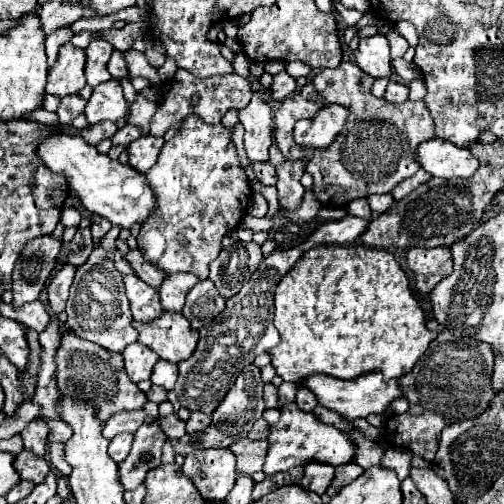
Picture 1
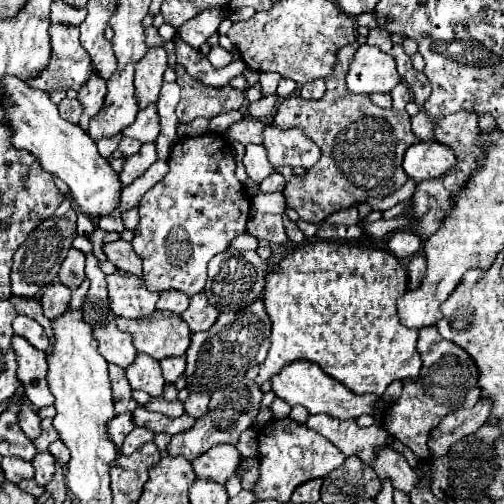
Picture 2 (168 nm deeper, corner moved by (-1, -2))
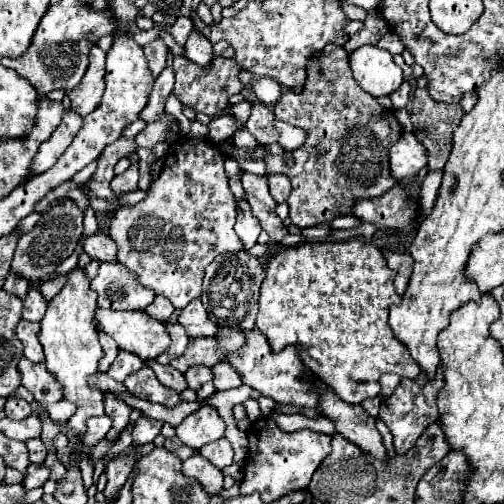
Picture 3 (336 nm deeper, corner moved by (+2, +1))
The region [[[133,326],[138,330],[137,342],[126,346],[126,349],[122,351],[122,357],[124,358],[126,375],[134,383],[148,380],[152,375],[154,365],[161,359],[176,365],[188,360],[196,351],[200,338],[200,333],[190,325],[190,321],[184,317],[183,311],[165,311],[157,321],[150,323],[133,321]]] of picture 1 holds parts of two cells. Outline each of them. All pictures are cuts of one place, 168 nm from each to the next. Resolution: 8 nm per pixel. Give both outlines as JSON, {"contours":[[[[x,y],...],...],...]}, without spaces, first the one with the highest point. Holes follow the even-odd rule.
{"contours":[[[[165,311],[157,321],[133,321],[133,326],[138,330],[137,342],[152,349],[160,359],[176,365],[194,354],[200,338],[183,311]]],[[[140,342],[126,346],[126,349],[122,351],[122,357],[124,358],[126,375],[134,383],[148,380],[152,375],[154,365],[161,360],[158,354]]]]}

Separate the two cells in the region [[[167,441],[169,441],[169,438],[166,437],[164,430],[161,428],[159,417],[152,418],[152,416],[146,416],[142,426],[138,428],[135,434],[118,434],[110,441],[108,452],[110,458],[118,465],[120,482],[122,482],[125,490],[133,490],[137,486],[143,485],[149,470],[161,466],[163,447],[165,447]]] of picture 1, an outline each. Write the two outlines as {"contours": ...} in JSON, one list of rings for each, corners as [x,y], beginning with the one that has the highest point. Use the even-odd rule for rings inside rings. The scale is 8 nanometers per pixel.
{"contours":[[[[146,416],[133,436],[130,453],[118,464],[120,482],[125,490],[133,490],[143,485],[149,470],[161,466],[163,447],[169,441],[161,428],[159,417],[152,416]]],[[[122,433],[115,436],[112,441],[110,441],[108,452],[110,458],[120,464],[123,462],[128,453],[130,453],[134,436],[131,433]]]]}

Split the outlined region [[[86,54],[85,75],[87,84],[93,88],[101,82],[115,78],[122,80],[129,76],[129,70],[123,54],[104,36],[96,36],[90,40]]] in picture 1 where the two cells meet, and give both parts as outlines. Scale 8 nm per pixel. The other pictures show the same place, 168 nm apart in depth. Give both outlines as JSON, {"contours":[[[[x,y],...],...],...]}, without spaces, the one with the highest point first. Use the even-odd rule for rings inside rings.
{"contours":[[[[96,36],[90,40],[86,54],[85,75],[87,84],[93,88],[101,82],[111,80],[107,62],[111,61],[114,46],[104,36]]],[[[114,49],[112,53],[111,61],[107,62],[108,73],[110,73],[111,78],[115,80],[122,80],[129,76],[129,70],[126,60],[124,60],[123,54],[117,49]]]]}

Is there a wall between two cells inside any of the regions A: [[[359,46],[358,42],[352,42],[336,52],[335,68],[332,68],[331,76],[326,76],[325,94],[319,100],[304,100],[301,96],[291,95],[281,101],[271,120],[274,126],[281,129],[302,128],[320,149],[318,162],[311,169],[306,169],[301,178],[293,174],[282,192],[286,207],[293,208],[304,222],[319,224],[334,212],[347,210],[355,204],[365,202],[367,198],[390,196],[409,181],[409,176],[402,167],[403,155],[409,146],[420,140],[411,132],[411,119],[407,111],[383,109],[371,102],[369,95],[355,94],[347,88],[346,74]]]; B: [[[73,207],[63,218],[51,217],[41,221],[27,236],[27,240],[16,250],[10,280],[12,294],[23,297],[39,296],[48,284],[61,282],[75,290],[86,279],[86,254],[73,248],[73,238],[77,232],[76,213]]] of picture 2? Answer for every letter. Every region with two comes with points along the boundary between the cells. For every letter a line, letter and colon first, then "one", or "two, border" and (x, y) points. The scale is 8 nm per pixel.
A: one
B: two, border (72, 247), (59, 266), (57, 280)

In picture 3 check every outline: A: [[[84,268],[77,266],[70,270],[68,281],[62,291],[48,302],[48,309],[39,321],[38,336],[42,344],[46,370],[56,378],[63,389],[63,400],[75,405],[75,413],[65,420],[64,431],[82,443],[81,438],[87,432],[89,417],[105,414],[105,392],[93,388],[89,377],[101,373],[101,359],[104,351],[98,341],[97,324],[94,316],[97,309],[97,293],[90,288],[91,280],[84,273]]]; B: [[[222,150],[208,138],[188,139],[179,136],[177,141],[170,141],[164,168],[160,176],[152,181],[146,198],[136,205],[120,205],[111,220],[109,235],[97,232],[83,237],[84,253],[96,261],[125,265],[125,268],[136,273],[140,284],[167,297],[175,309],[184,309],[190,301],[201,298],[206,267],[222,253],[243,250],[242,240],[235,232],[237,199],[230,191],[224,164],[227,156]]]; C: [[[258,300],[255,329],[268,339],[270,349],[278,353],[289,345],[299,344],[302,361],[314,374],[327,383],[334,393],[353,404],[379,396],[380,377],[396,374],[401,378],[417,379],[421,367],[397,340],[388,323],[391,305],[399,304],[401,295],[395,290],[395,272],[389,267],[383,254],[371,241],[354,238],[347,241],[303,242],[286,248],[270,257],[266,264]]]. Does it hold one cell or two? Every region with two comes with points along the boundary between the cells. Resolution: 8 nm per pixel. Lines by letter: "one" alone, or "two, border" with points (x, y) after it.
A: one
B: two, border (109, 235), (116, 245), (117, 261)
C: one

